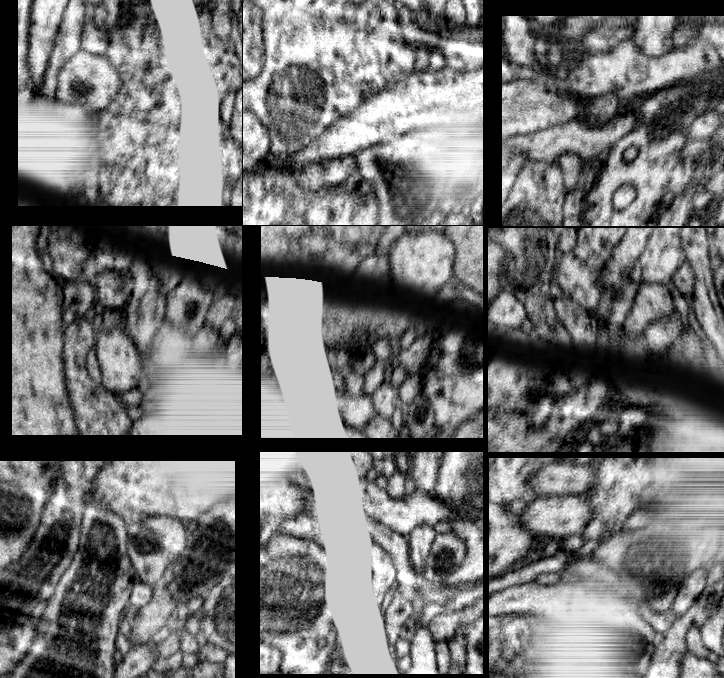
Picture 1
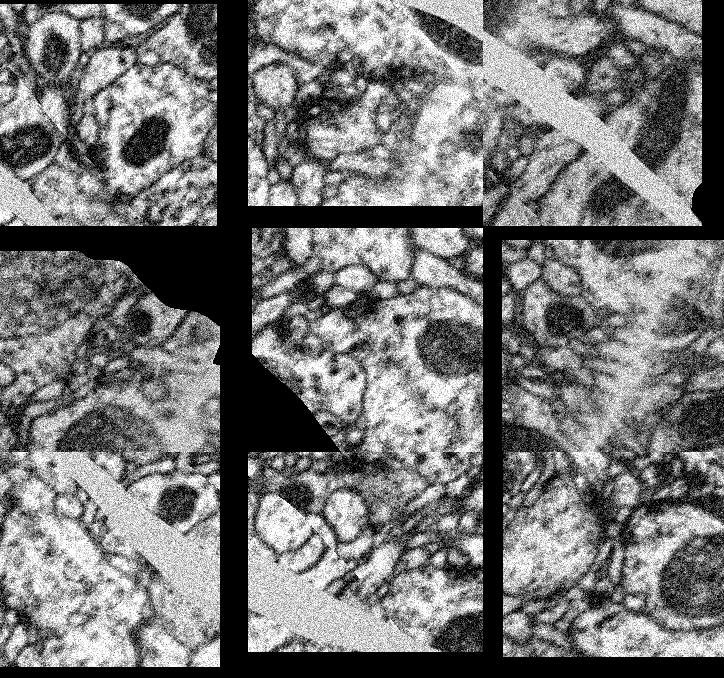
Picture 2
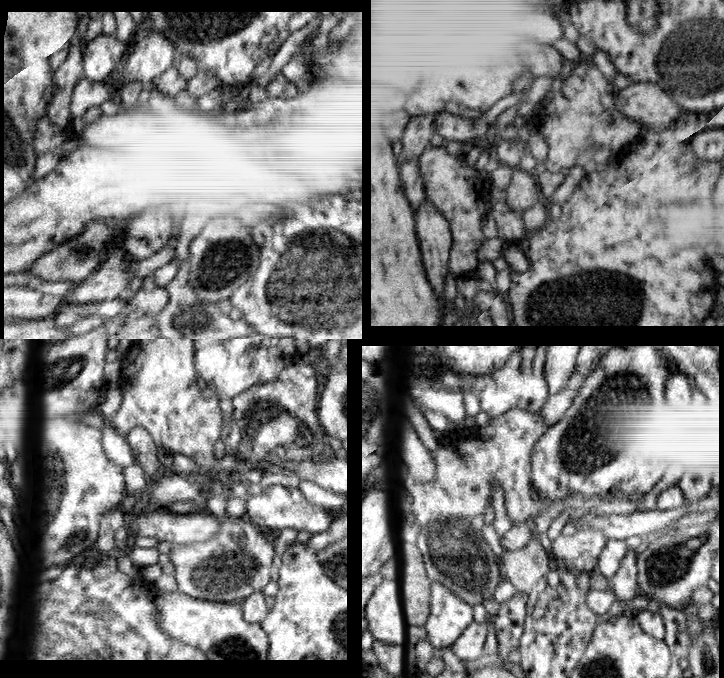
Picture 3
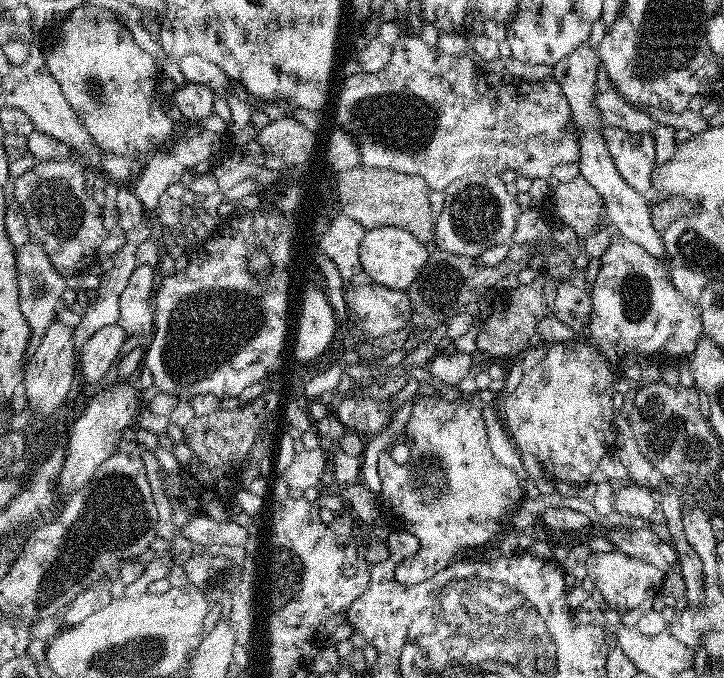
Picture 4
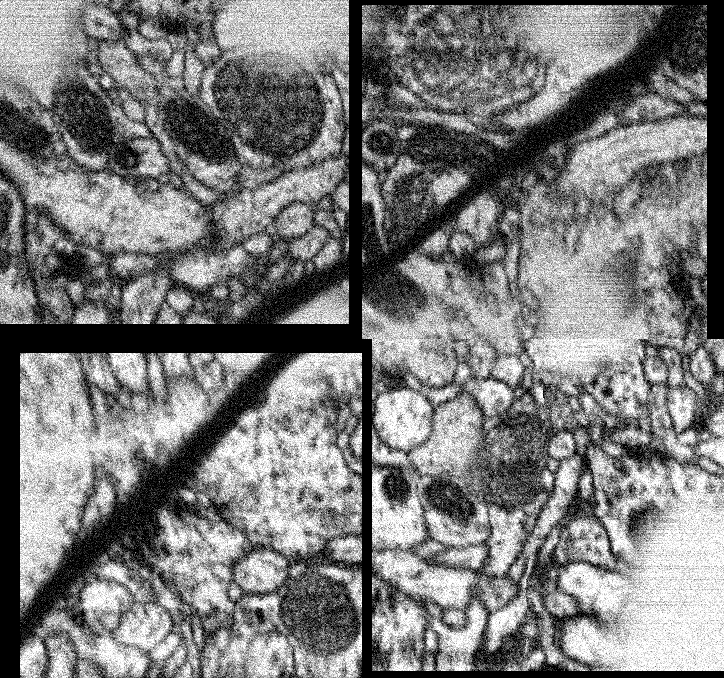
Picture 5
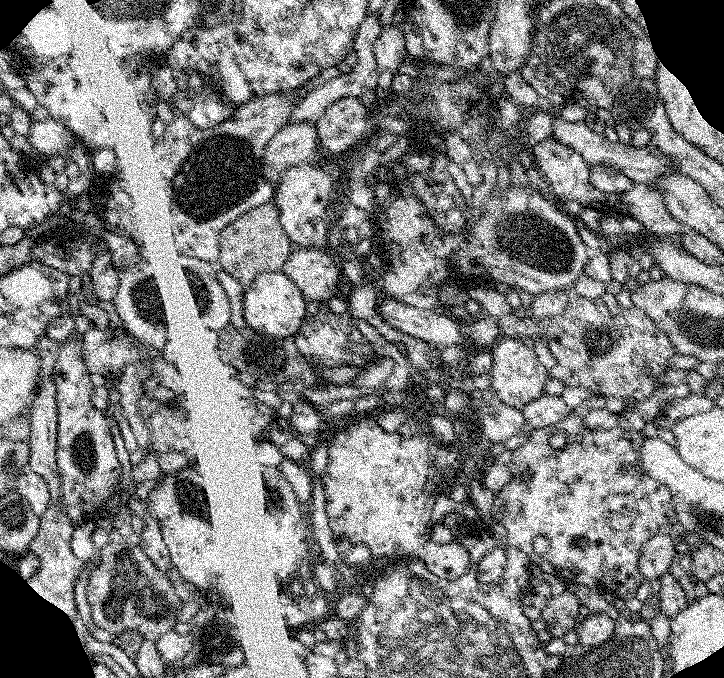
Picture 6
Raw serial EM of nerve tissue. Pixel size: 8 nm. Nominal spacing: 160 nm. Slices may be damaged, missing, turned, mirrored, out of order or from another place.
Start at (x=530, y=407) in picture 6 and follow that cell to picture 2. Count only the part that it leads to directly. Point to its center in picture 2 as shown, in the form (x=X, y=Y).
(x=561, y=278)

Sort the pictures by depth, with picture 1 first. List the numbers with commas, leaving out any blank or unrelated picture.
1, 5, 3, 2, 4, 6

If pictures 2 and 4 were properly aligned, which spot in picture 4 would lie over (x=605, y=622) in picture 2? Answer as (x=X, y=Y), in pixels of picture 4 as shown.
(x=465, y=385)

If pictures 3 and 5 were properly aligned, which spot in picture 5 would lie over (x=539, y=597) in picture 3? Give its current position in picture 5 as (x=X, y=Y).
(x=591, y=388)

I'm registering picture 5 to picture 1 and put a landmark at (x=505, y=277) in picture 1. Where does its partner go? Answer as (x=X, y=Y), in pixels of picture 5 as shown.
(x=496, y=420)

